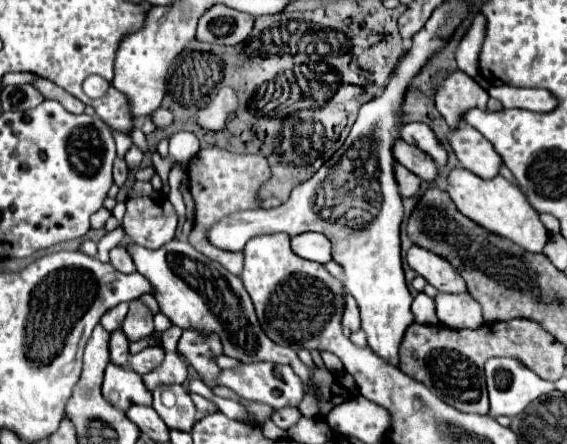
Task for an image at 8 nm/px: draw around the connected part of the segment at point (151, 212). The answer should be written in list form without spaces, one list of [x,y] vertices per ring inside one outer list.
[[[136,181],[132,185],[126,199],[126,215],[122,219],[122,229],[132,239],[132,243],[142,245],[146,249],[160,249],[162,245],[174,239],[176,223],[178,223],[178,215],[164,193],[156,191],[150,181]]]

